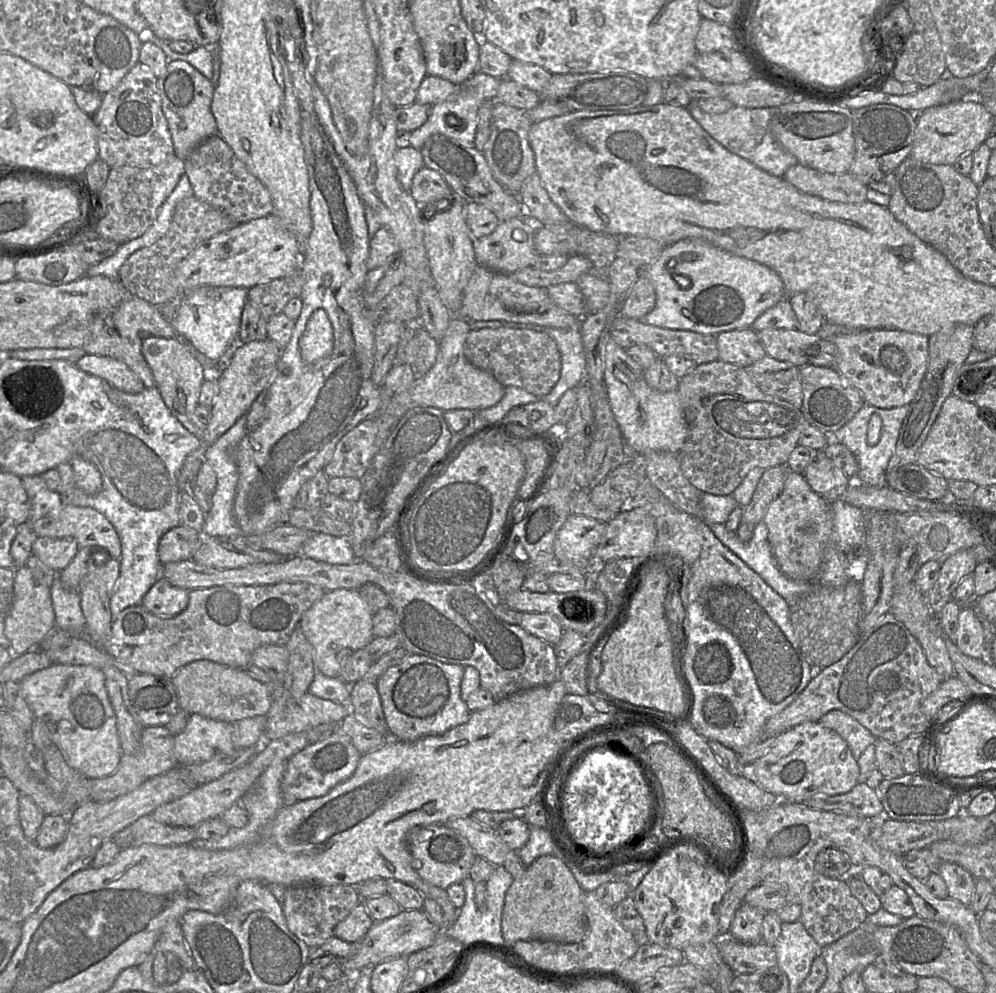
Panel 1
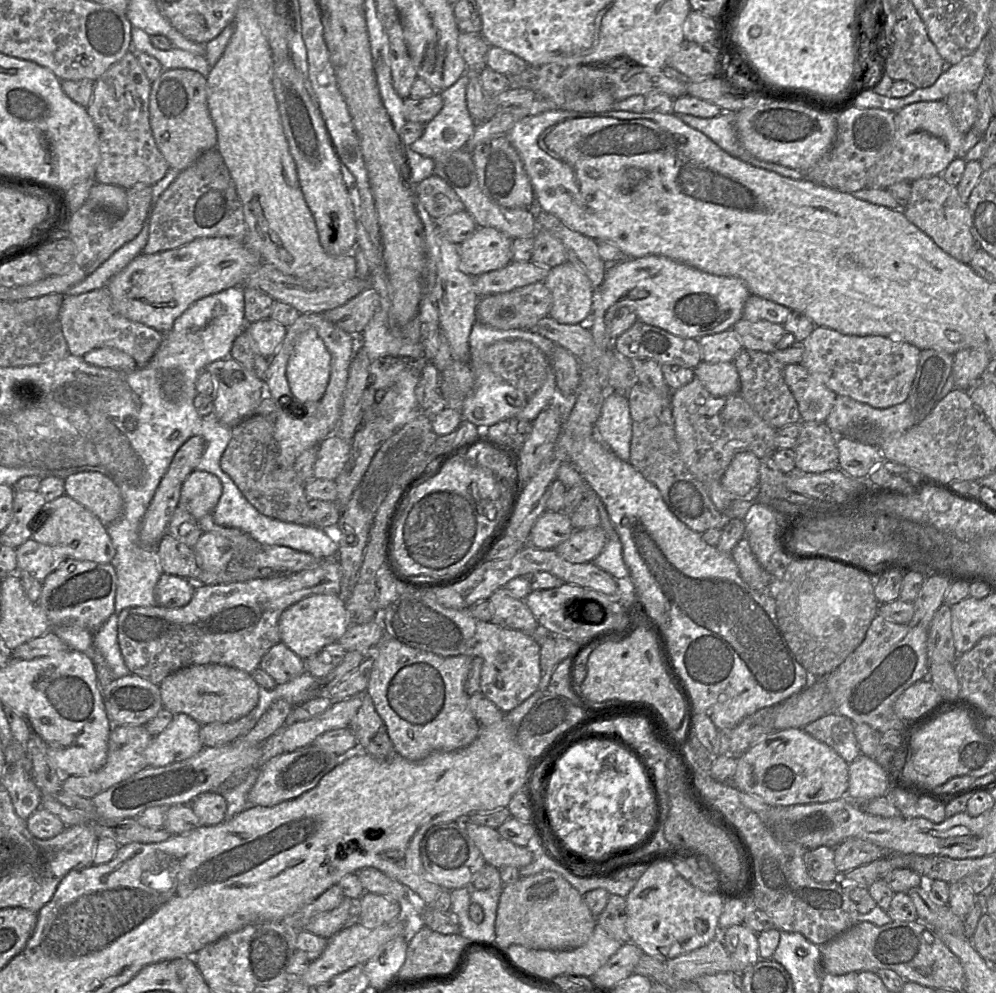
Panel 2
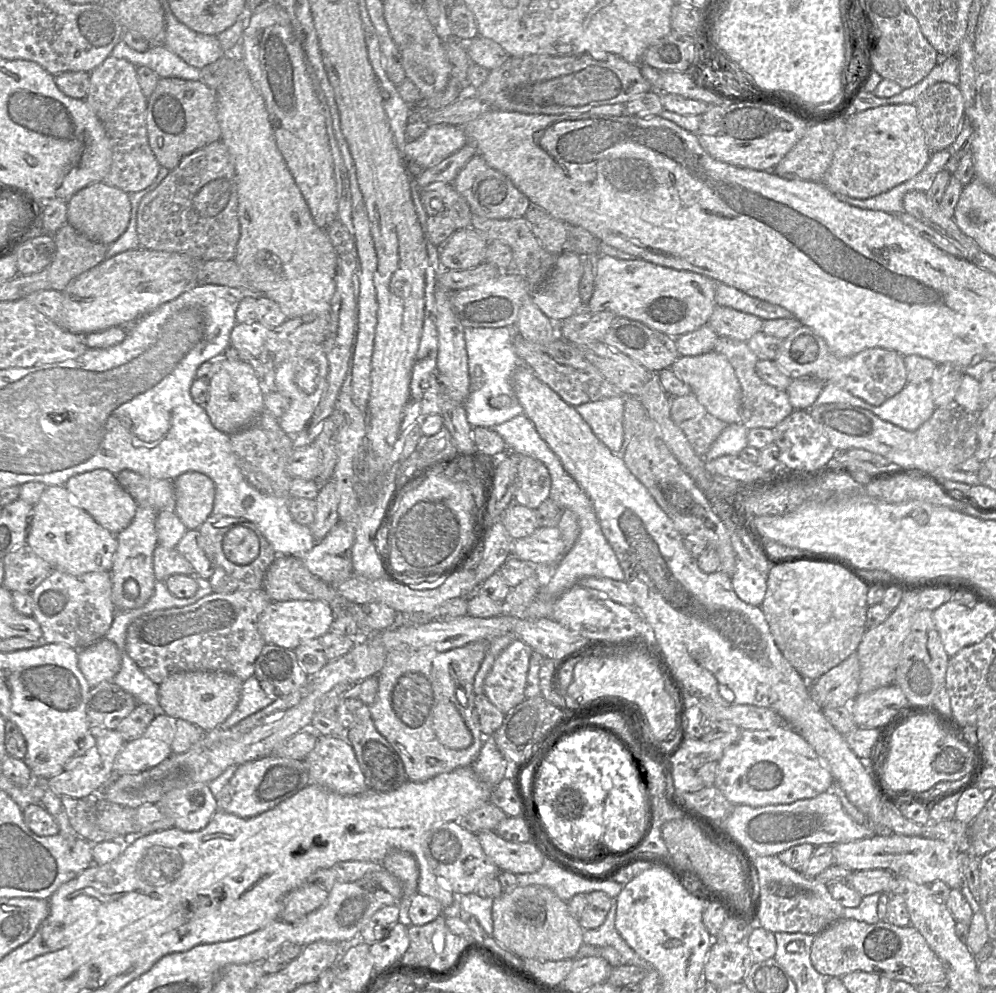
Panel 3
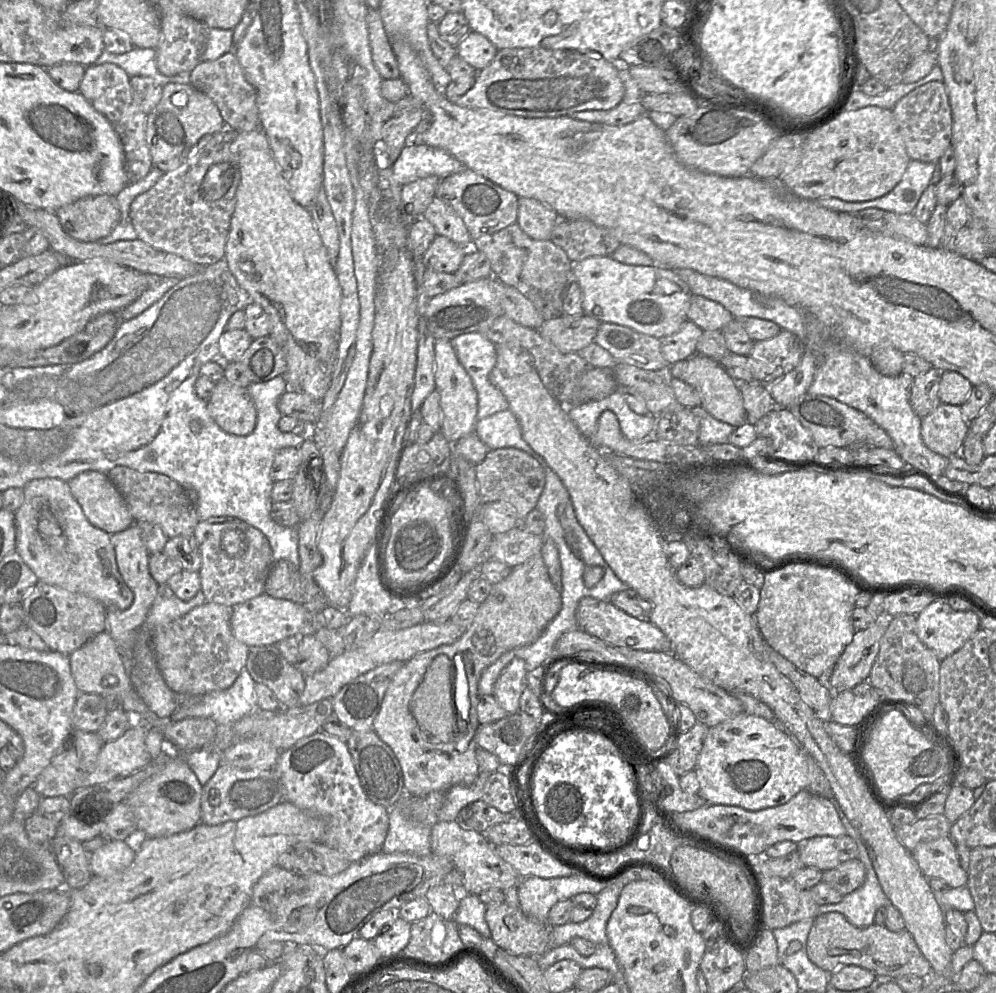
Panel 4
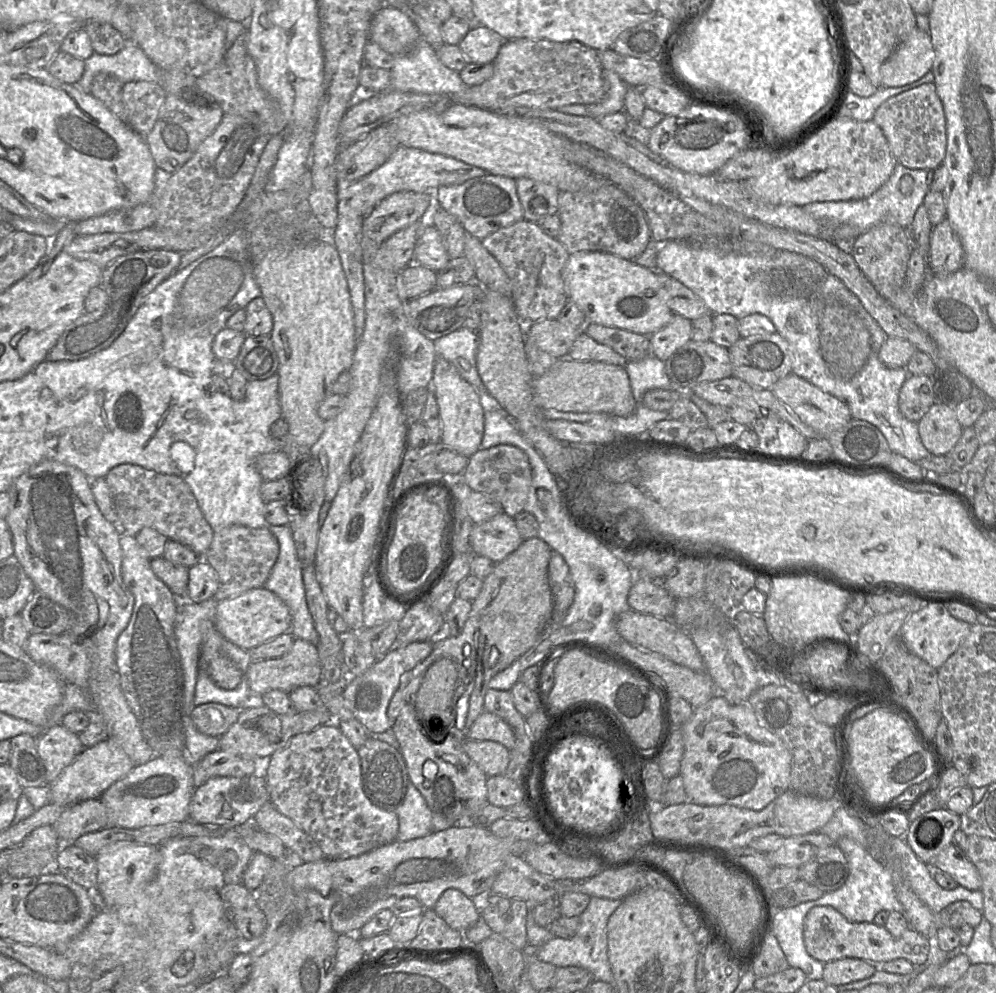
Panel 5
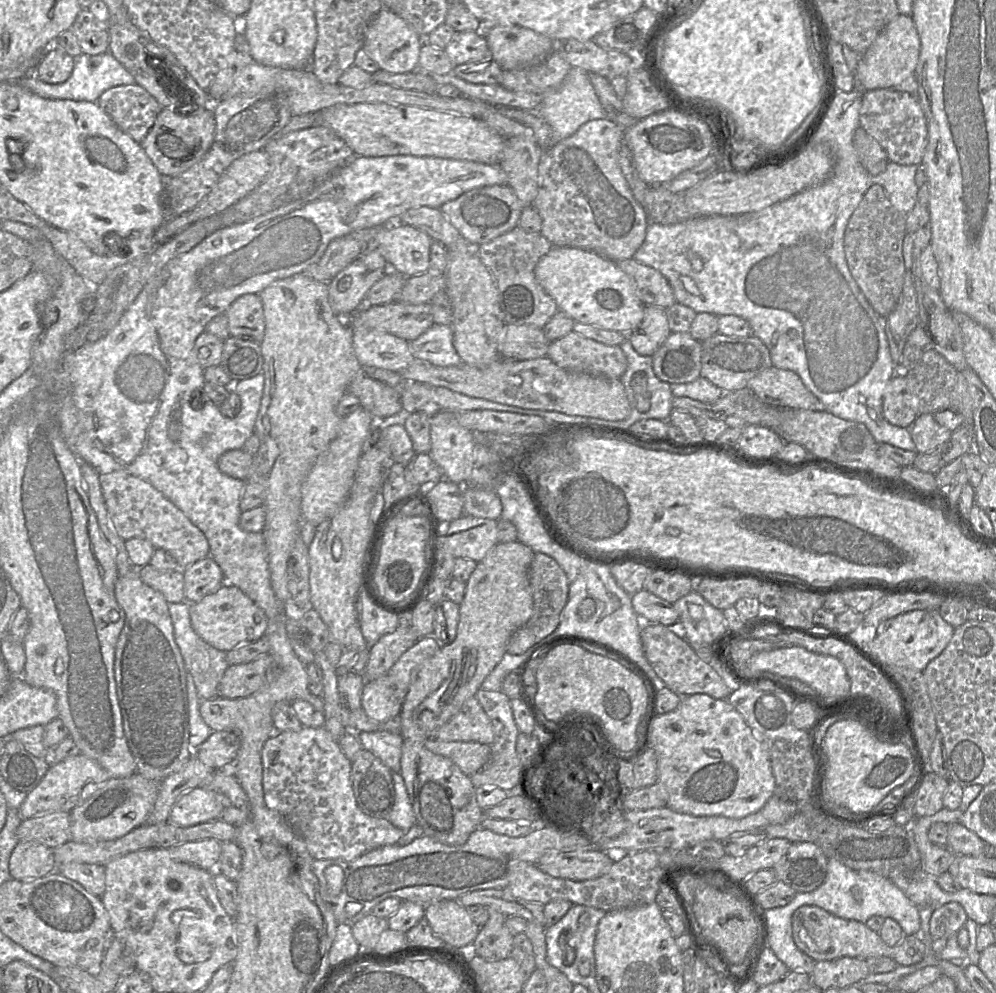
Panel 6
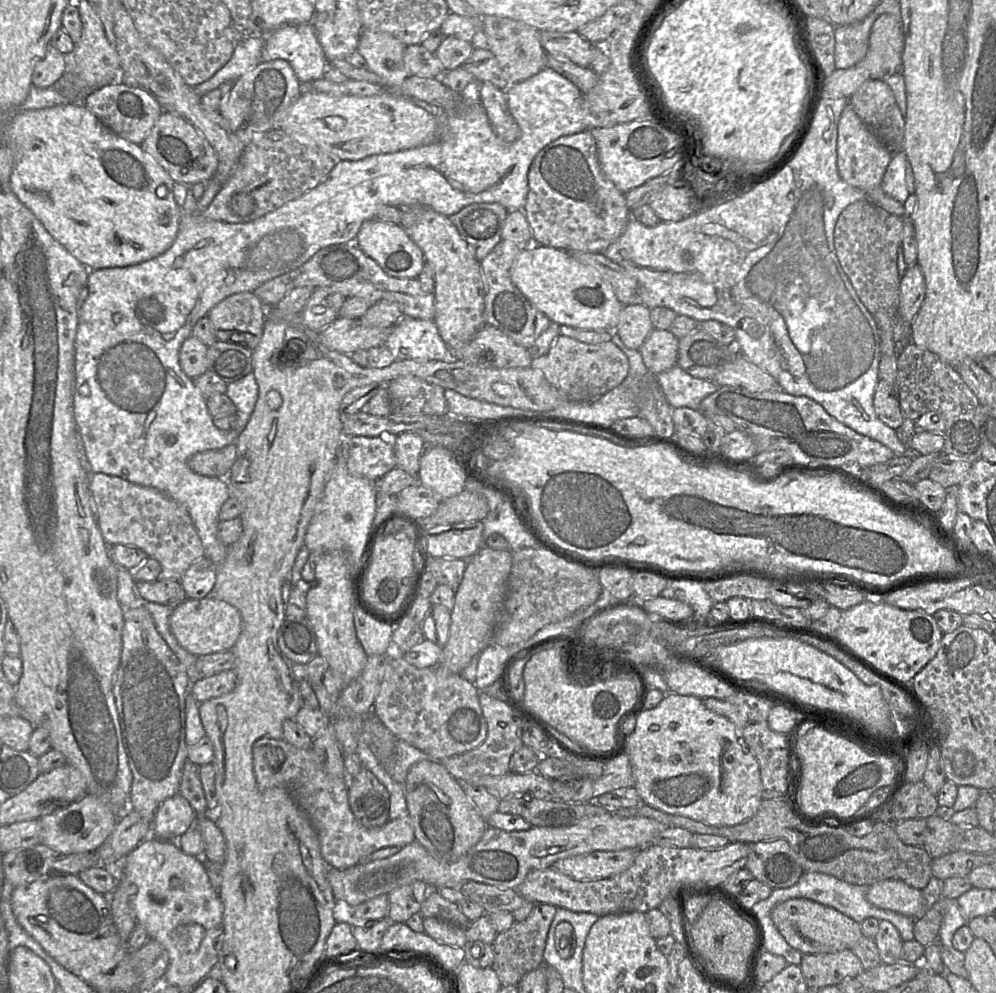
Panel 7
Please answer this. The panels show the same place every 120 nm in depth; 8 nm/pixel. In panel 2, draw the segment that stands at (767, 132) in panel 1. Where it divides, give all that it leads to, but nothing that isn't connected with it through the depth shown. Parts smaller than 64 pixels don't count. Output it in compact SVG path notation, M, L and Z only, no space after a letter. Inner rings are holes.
M722 112L712 118L676 114L685 124L702 132L729 155L752 166L775 172L793 180L804 178L804 172L779 164L762 161L749 153L739 140L736 132L736 113Z

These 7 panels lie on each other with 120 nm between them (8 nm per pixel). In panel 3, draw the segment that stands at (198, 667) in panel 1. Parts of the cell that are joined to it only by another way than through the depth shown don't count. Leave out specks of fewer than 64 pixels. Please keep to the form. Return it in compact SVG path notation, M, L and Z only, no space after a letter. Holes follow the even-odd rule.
M221 671L177 672L158 686L159 704L165 714L209 731L221 725L235 710L242 683L238 677Z

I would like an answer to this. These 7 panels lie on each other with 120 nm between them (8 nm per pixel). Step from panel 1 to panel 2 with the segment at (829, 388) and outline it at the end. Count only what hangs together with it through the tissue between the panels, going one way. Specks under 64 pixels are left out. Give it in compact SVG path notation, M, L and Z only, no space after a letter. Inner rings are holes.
M801 364L786 365L783 375L797 401L801 421L824 423L837 395L813 378Z

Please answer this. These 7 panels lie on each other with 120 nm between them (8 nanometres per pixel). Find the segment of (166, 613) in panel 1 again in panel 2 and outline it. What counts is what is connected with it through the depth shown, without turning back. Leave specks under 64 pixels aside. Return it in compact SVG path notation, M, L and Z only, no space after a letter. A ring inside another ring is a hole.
M163 572L154 588L155 605L166 608L183 607L190 602L195 586L194 581Z

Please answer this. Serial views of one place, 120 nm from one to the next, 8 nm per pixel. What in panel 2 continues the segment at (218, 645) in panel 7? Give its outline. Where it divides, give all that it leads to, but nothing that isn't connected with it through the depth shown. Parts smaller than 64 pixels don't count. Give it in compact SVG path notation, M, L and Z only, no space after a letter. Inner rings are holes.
M314 594L283 611L279 619L280 642L304 660L324 646L338 642L350 625L345 602L338 594Z

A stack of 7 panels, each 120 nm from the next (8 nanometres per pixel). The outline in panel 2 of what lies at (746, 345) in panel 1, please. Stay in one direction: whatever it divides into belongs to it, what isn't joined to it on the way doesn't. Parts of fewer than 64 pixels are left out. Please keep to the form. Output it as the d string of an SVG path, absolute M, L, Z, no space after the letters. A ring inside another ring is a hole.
M730 328L698 339L701 360L709 363L733 362L743 349L741 340Z

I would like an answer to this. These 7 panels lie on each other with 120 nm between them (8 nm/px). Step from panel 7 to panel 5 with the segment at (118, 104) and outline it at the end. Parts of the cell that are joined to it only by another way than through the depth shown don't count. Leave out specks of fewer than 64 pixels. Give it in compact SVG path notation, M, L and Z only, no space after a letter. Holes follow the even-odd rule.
M133 81L122 86L124 123L144 137L153 128L166 97L159 84Z

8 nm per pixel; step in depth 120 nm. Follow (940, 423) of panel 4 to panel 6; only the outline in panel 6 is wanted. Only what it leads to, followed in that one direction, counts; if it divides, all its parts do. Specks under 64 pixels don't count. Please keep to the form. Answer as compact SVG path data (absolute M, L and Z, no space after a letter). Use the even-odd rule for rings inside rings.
M933 413L922 414L914 422L911 436L919 454L938 451L946 444L952 435L952 431L940 425Z

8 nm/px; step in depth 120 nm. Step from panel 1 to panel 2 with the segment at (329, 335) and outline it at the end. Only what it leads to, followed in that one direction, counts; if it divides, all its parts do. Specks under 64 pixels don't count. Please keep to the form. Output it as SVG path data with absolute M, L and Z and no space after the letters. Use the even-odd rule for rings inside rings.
M314 329L299 334L287 366L292 394L301 402L319 400L326 391L331 356Z

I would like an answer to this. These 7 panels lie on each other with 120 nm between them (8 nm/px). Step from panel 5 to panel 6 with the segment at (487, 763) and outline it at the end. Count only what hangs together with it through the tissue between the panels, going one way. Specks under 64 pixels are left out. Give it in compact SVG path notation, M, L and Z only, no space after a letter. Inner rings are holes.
M427 739L425 747L452 760L468 776L478 772L490 759L491 746L479 742Z

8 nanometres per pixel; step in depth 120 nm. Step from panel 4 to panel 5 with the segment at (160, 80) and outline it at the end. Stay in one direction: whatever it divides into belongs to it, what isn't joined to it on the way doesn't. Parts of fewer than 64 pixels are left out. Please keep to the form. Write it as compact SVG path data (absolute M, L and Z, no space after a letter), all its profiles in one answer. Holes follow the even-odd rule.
M127 43L123 49L121 49L119 52L117 52L116 54L113 55L101 55L101 54L96 54L93 53L88 59L84 60L84 72L83 75L81 77L81 79L78 81L77 84L72 84L72 85L77 85L83 92L85 93L90 93L90 89L91 89L91 85L92 85L92 81L94 79L94 77L100 73L104 73L107 75L110 75L116 79L118 79L122 84L128 83L128 82L133 82L133 81L147 81L147 82L152 82L152 83L156 83L159 84L160 81L160 70L157 66L155 66L151 60L148 58L148 56L145 54L145 52L136 44L134 43Z

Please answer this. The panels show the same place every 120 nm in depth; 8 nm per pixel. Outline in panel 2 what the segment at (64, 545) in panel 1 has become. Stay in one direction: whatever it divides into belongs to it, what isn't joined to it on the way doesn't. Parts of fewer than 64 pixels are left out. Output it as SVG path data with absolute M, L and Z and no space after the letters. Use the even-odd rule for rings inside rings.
M32 538L16 548L16 557L17 573L25 571L40 582L66 560L60 549L41 544Z

